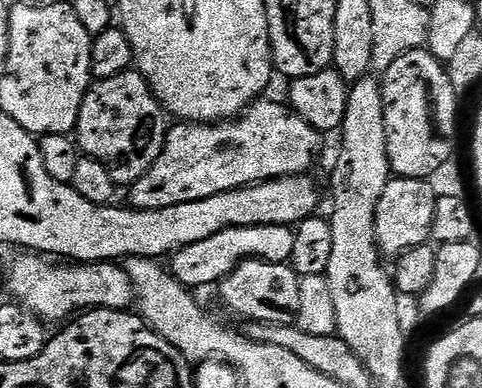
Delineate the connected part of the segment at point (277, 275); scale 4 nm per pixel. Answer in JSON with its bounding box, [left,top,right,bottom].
[220,261,300,325]

